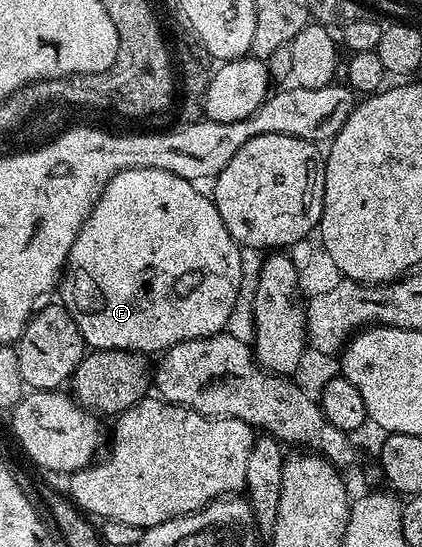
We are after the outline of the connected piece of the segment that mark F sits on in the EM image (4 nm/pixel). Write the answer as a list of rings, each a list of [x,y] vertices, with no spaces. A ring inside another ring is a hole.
[[[133,167],[122,169],[115,173],[106,184],[90,215],[84,220],[83,227],[78,231],[74,243],[68,252],[68,264],[64,266],[63,274],[58,286],[58,301],[78,323],[78,331],[82,335],[85,346],[94,349],[128,349],[132,353],[145,355],[160,355],[172,345],[182,343],[183,340],[198,339],[213,336],[227,326],[230,311],[234,307],[236,297],[240,293],[240,280],[244,278],[244,268],[240,254],[241,246],[226,231],[226,223],[222,223],[222,215],[218,215],[216,202],[207,192],[191,185],[186,179],[174,175],[165,169],[149,169],[147,167]]]

